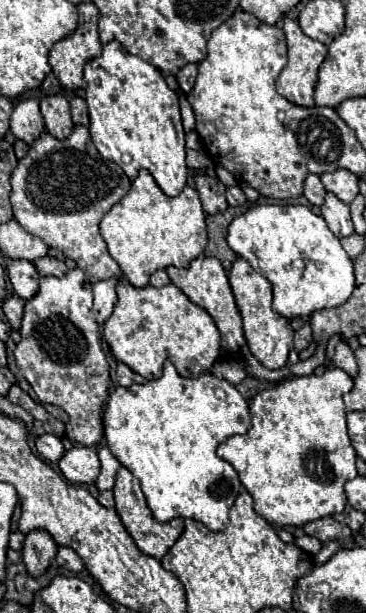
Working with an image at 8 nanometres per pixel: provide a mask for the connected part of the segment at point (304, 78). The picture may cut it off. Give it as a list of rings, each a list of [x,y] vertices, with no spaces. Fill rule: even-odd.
[[[285,17],[283,19],[283,31],[285,31],[285,37],[287,37],[287,47],[289,47],[289,63],[285,65],[285,69],[281,71],[281,75],[277,77],[277,93],[283,95],[287,101],[295,103],[295,105],[301,105],[301,107],[313,107],[315,105],[315,99],[313,99],[313,93],[315,93],[315,83],[319,81],[317,73],[319,73],[319,65],[323,63],[325,55],[327,55],[327,47],[311,37],[307,37],[297,21]]]

